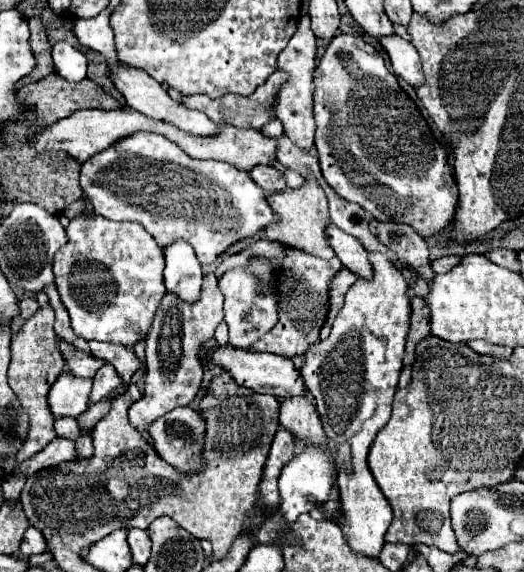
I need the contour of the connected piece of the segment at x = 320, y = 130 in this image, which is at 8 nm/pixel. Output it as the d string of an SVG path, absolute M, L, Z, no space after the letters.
M339 33L327 45L315 69L315 149L323 179L343 199L361 205L377 221L393 221L411 225L421 237L439 233L455 215L457 185L451 175L447 153L435 141L427 121L421 117L415 103L399 87L397 77L387 71L383 57L363 39Z

